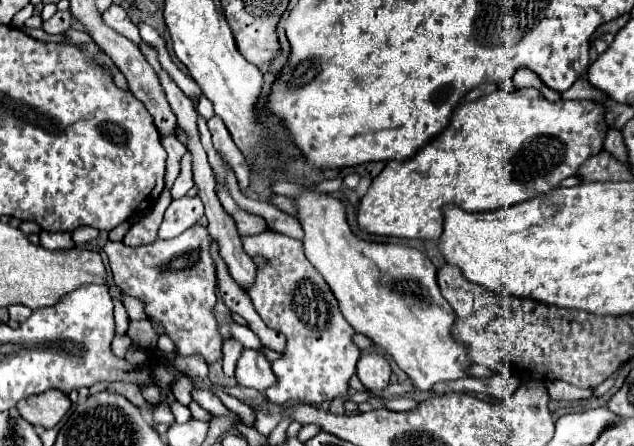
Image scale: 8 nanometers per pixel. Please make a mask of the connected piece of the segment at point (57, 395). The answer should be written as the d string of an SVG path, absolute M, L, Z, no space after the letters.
M45 390L17 402L19 414L33 426L53 428L65 412L71 408L71 400L61 390Z

